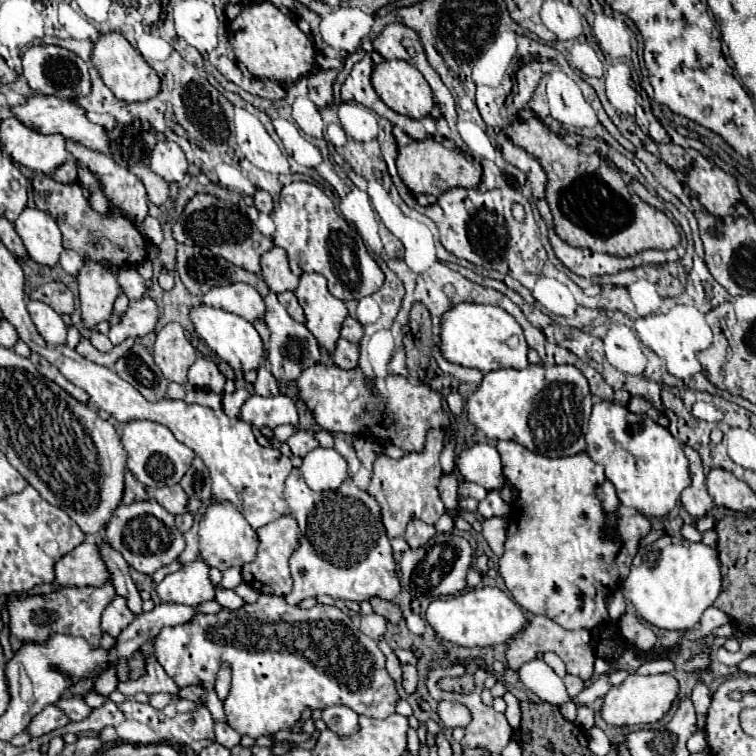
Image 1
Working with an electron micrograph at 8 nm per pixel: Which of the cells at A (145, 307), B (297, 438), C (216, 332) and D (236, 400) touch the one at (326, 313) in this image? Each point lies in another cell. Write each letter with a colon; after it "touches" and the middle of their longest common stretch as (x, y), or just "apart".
A: apart
B: apart
C: apart
D: apart

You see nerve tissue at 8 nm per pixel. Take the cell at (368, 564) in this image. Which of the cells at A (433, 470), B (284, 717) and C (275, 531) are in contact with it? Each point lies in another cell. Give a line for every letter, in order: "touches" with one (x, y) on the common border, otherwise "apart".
A: touches (380, 513)
B: touches (287, 602)
C: touches (293, 552)

